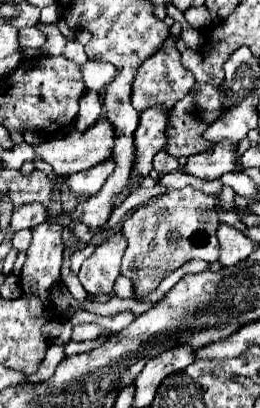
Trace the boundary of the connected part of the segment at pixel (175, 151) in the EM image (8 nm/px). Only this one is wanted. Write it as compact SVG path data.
M190 89L190 93L186 93L184 99L176 101L174 109L170 111L170 129L168 129L166 149L174 157L180 157L180 155L190 157L196 153L204 153L214 145L202 137L206 127L210 127L210 123L200 121L196 113L194 93L196 91Z

